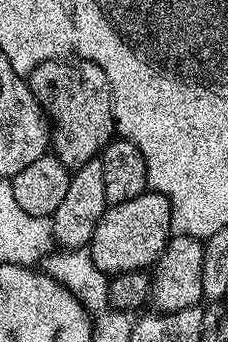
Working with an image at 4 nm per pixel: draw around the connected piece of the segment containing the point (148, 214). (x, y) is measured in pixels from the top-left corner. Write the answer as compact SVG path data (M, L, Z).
M148 189L133 196L133 200L108 205L93 232L89 249L97 268L108 276L114 276L154 267L171 237L173 231L169 200L164 194Z

